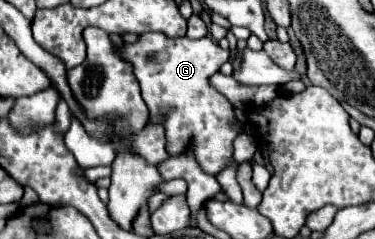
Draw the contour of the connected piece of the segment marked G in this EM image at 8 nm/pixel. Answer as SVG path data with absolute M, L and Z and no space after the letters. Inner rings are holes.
M143 33L135 43L123 43L121 47L117 47L117 53L123 61L129 61L133 65L133 73L141 85L141 95L149 107L149 121L161 121L161 125L165 125L169 157L177 157L189 151L193 145L193 157L205 173L219 175L223 169L233 165L233 141L237 137L235 129L231 127L235 121L233 105L209 85L209 77L217 73L225 61L229 61L229 51L223 51L213 39L207 37L171 39L163 33Z

